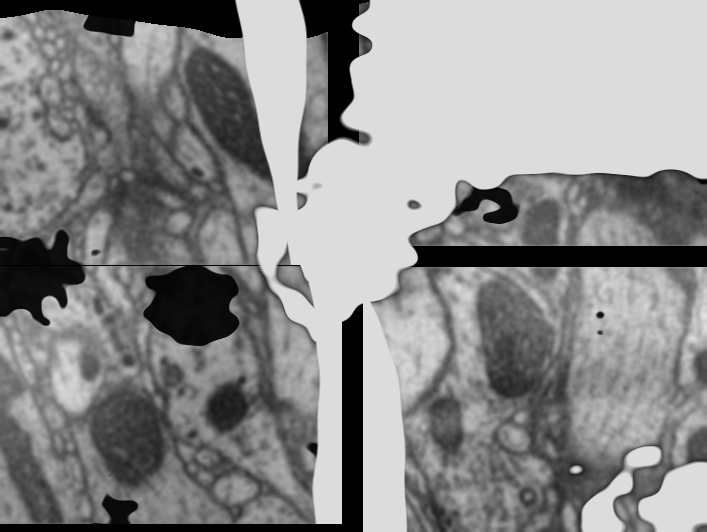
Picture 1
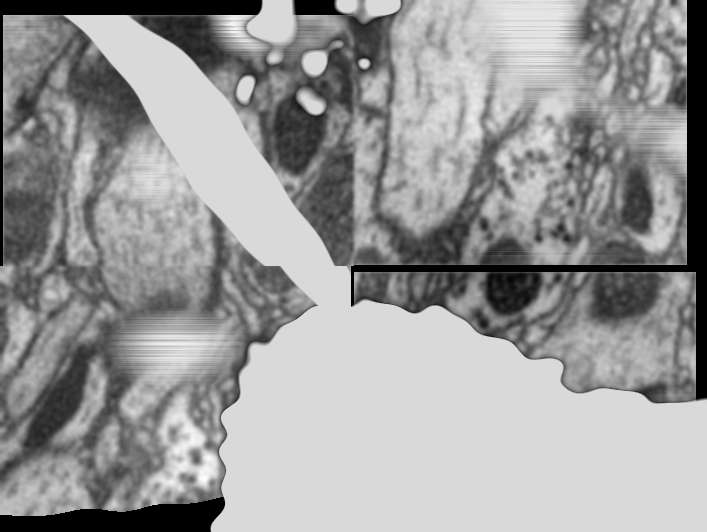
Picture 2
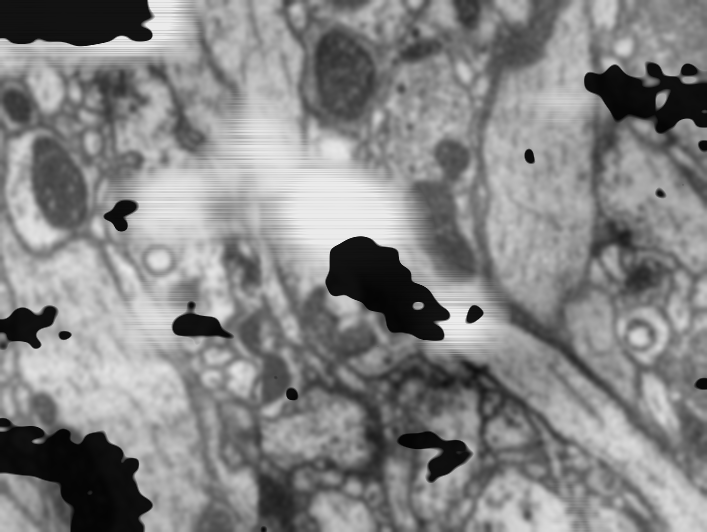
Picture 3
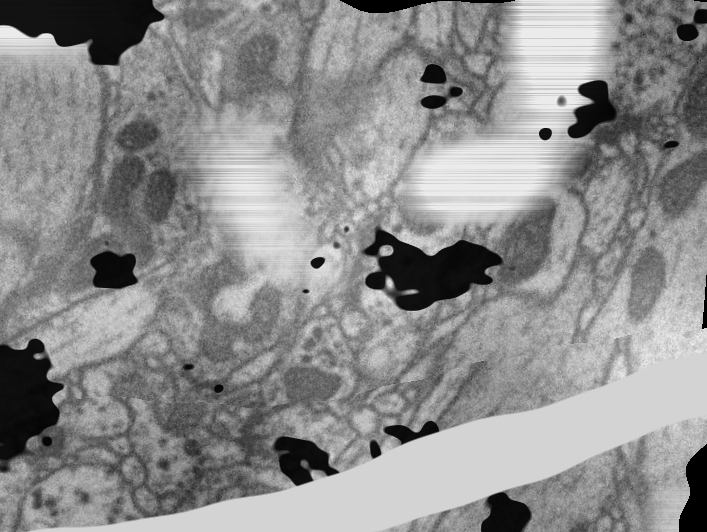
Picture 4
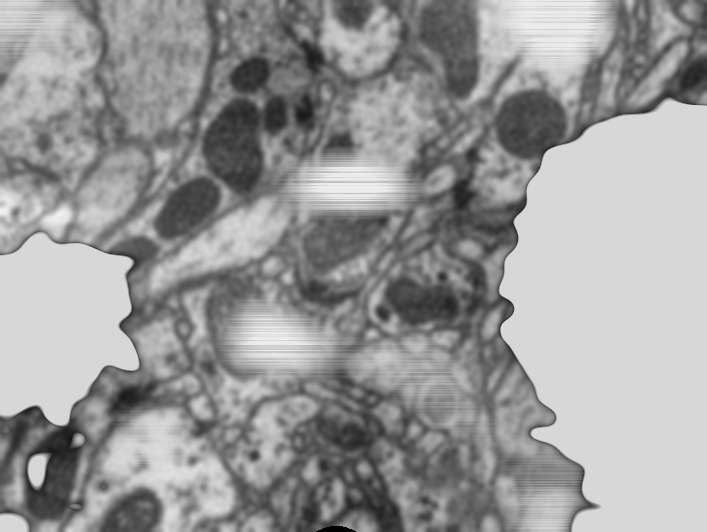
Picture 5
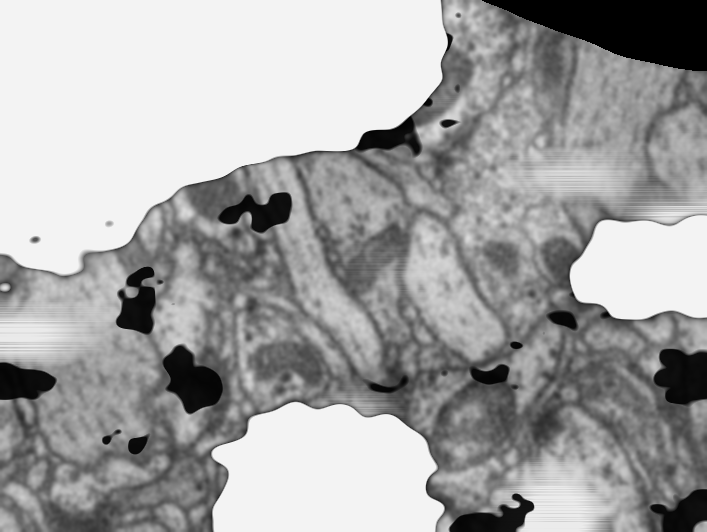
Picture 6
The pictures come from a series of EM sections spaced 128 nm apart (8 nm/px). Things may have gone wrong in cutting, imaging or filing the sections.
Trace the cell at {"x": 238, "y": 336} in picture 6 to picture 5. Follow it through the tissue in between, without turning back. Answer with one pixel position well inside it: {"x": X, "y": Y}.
{"x": 435, "y": 289}

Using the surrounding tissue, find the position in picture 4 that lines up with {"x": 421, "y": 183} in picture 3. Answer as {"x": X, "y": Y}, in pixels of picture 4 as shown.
{"x": 160, "y": 177}

